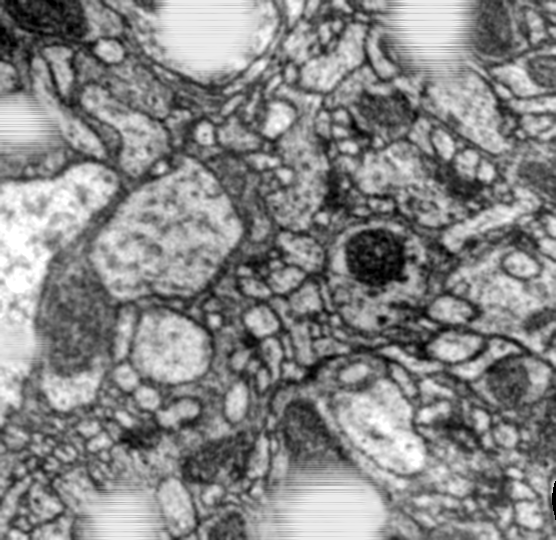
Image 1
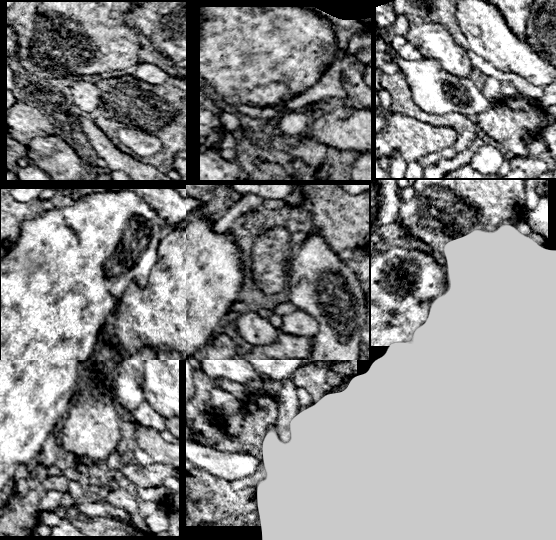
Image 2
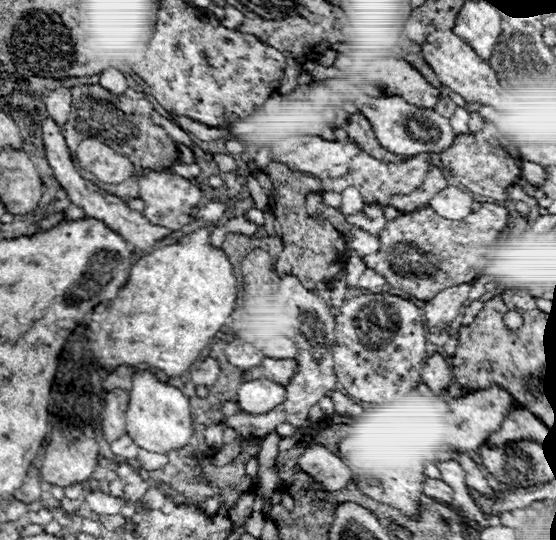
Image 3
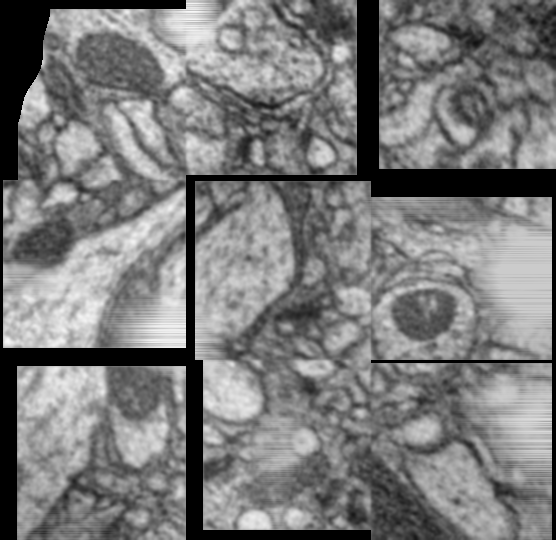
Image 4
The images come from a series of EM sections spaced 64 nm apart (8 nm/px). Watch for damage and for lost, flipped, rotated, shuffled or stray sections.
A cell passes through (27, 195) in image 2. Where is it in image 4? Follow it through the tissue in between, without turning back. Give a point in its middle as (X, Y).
(61, 193)

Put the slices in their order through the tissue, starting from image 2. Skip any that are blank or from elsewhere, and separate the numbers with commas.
2, 3, 1, 4

